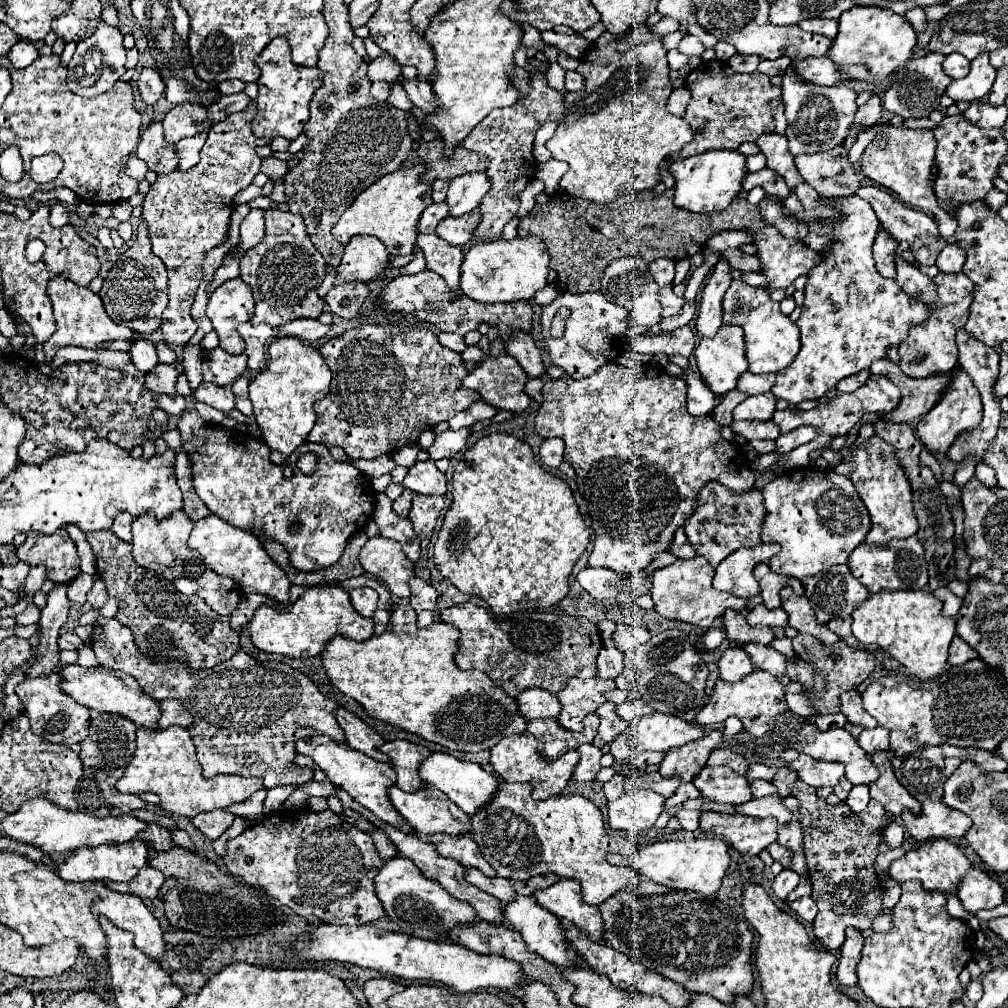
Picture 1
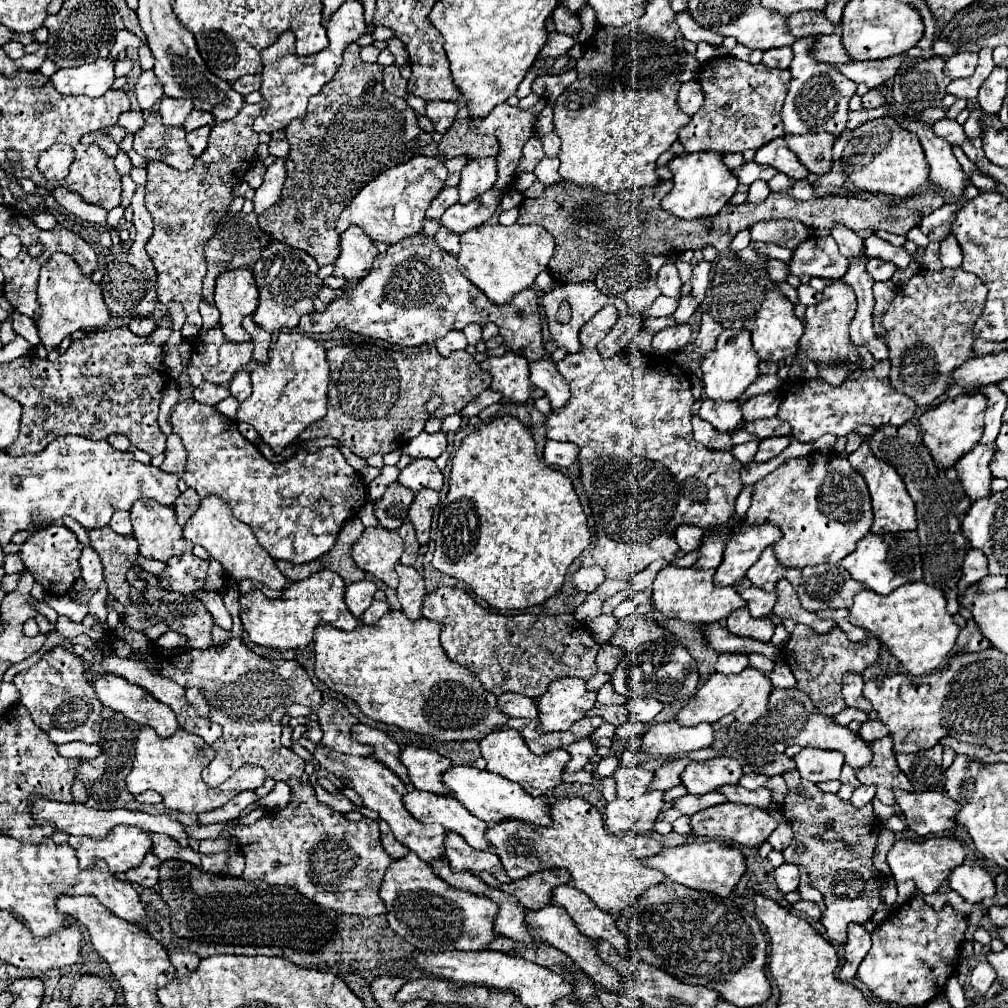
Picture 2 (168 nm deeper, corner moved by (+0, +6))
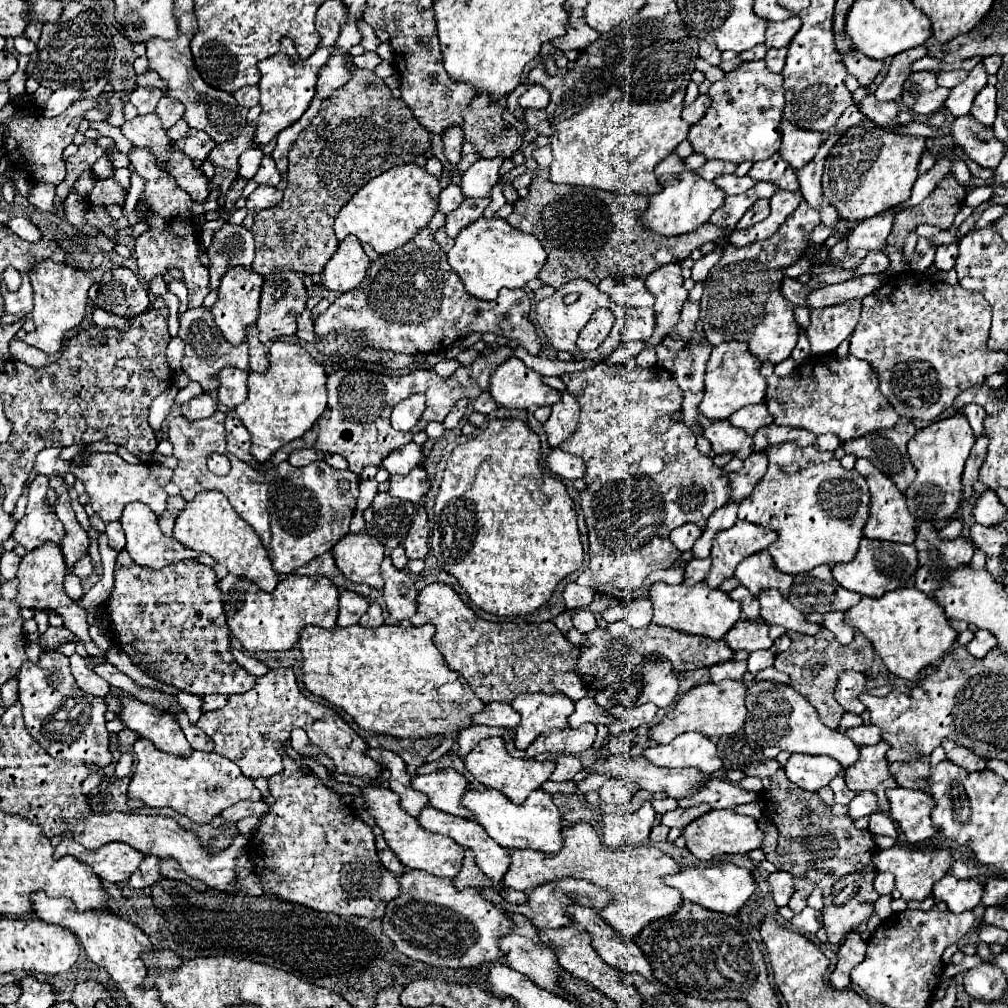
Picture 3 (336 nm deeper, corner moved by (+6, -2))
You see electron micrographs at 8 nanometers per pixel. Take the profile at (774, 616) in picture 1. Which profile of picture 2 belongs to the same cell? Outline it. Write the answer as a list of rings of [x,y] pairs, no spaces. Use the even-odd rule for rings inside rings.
[[[749,587],[741,591],[741,597],[747,601],[747,609],[751,617],[765,617],[773,611],[773,605],[777,601],[775,593],[767,593],[759,587]]]

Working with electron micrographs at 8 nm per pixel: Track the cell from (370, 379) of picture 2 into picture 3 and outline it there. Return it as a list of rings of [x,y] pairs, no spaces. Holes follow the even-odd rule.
[[[497,347],[497,351],[489,353],[487,357],[475,359],[471,365],[463,367],[459,365],[457,371],[443,379],[433,369],[413,369],[403,375],[387,375],[387,373],[375,373],[369,369],[339,369],[327,377],[327,395],[329,403],[325,413],[317,419],[317,423],[297,441],[289,443],[293,449],[319,449],[329,453],[339,453],[349,463],[349,469],[353,473],[361,473],[367,465],[381,465],[381,461],[397,447],[413,441],[413,435],[417,431],[423,431],[429,421],[443,423],[445,417],[451,413],[455,403],[459,399],[475,401],[481,393],[489,389],[489,377],[491,373],[509,357],[519,357],[527,367],[537,371],[539,375],[561,375],[567,371],[581,371],[587,367],[593,367],[589,361],[551,361],[543,357],[531,357],[523,347],[511,349],[511,347]],[[413,393],[423,393],[427,397],[427,407],[421,417],[421,421],[407,433],[399,433],[391,427],[389,417],[391,409],[405,397]]]

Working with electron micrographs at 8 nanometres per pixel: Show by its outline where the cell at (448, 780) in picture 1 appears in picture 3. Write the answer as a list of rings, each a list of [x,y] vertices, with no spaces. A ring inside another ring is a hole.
[[[467,789],[463,793],[463,805],[473,813],[471,819],[475,819],[487,835],[503,847],[537,849],[543,853],[557,853],[561,849],[561,817],[551,795],[543,789],[535,789],[523,805],[511,803],[509,797],[497,789]]]

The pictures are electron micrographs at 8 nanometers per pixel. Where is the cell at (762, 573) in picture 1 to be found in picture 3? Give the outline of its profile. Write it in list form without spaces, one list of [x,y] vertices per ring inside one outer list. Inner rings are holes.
[[[769,551],[755,553],[753,557],[747,557],[743,563],[739,563],[737,569],[735,569],[735,577],[753,595],[757,595],[761,589],[775,587],[787,597],[789,589],[791,589],[791,583],[793,583],[791,575],[785,575],[785,573],[777,571]]]

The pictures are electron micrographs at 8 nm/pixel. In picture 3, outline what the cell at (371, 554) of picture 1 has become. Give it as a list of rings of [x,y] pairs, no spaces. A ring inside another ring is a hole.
[[[347,533],[333,547],[335,563],[341,573],[355,581],[365,583],[373,589],[383,589],[383,579],[379,573],[379,565],[385,559],[385,547],[367,533]]]

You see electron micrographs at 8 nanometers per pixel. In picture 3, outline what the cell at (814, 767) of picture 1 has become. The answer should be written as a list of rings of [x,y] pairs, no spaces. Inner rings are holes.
[[[791,755],[785,765],[789,781],[805,791],[817,791],[821,787],[827,787],[841,773],[841,769],[843,767],[835,759],[825,755]]]

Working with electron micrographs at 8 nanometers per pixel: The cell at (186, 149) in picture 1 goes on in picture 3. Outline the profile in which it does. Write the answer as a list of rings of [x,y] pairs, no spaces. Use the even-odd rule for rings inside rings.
[[[191,129],[183,139],[175,141],[175,149],[189,155],[195,165],[201,165],[213,147],[215,147],[215,141],[207,133],[201,133],[197,129]]]

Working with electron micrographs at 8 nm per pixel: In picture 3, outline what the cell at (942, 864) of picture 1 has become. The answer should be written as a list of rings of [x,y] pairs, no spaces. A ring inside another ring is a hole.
[[[893,845],[891,849],[877,851],[873,855],[873,865],[875,865],[877,871],[889,871],[889,873],[895,875],[895,887],[905,901],[923,901],[931,895],[933,883],[937,883],[941,877],[945,877],[949,873],[951,851],[949,849],[913,851],[913,849],[907,849],[907,847]]]

